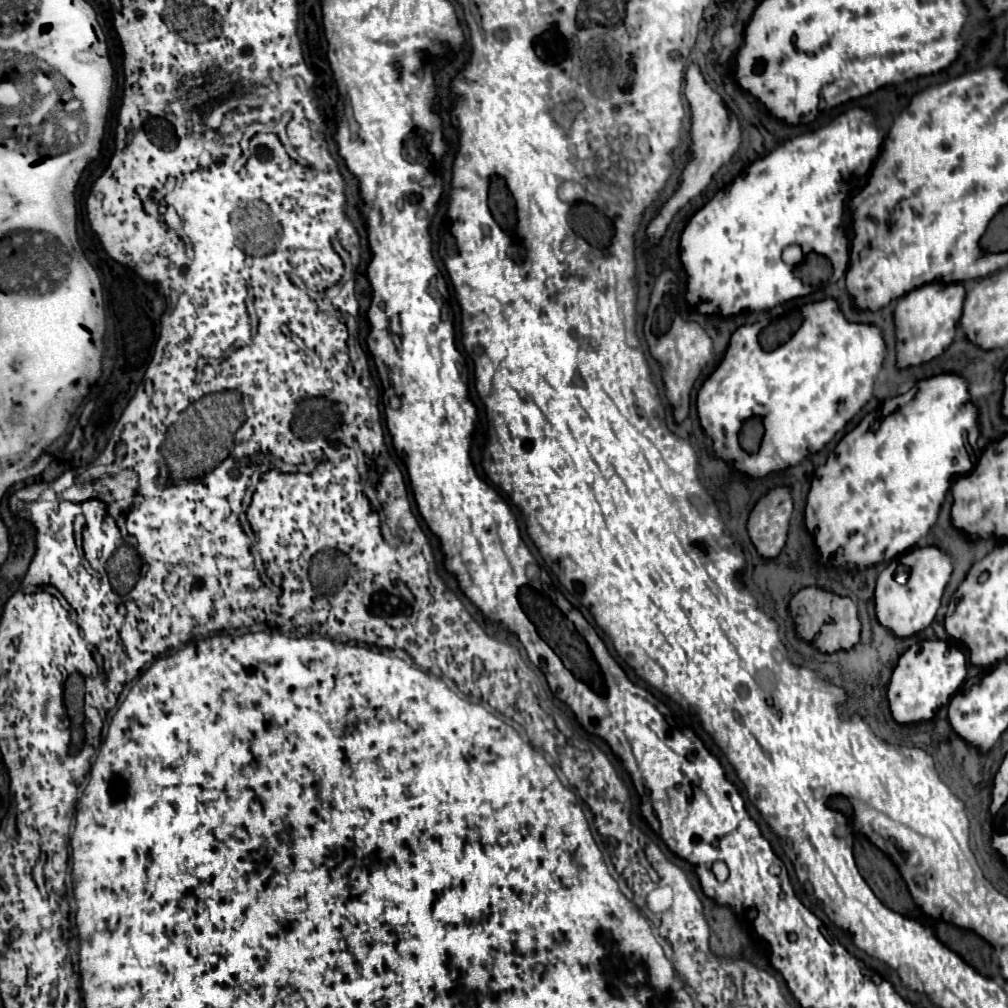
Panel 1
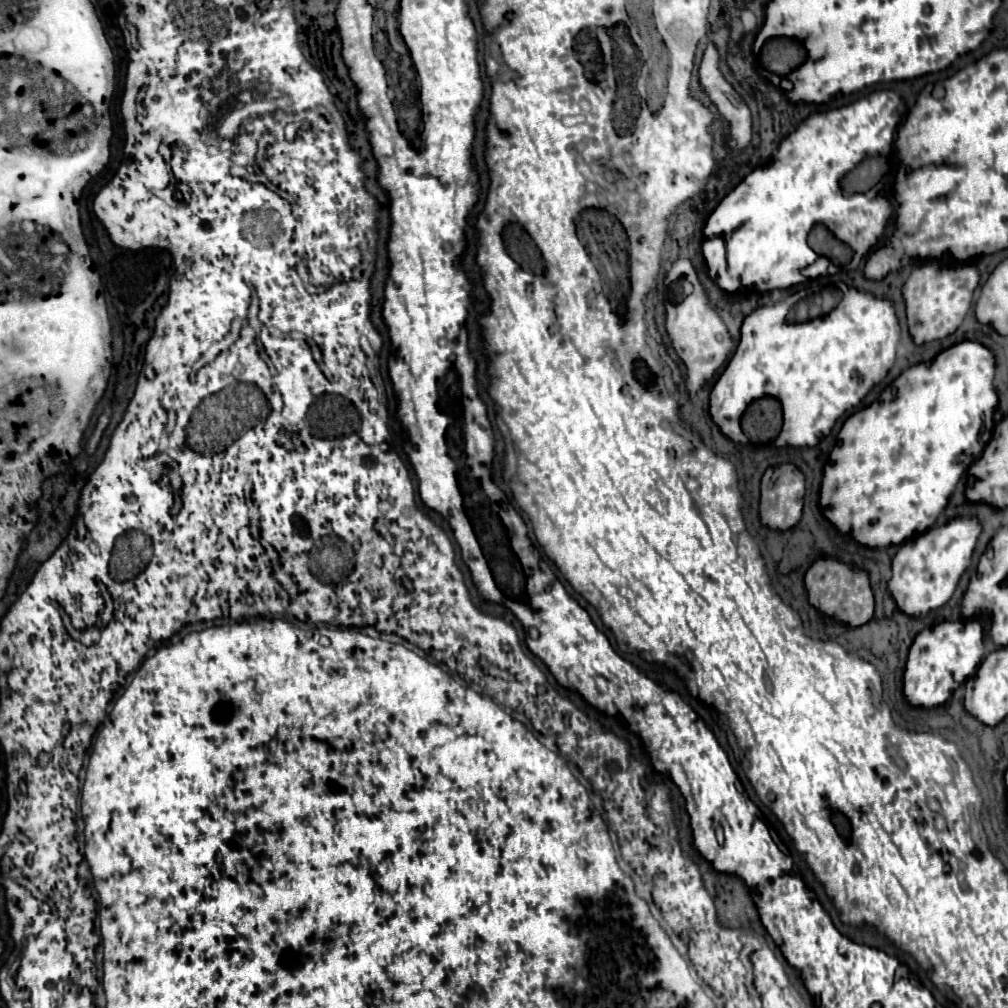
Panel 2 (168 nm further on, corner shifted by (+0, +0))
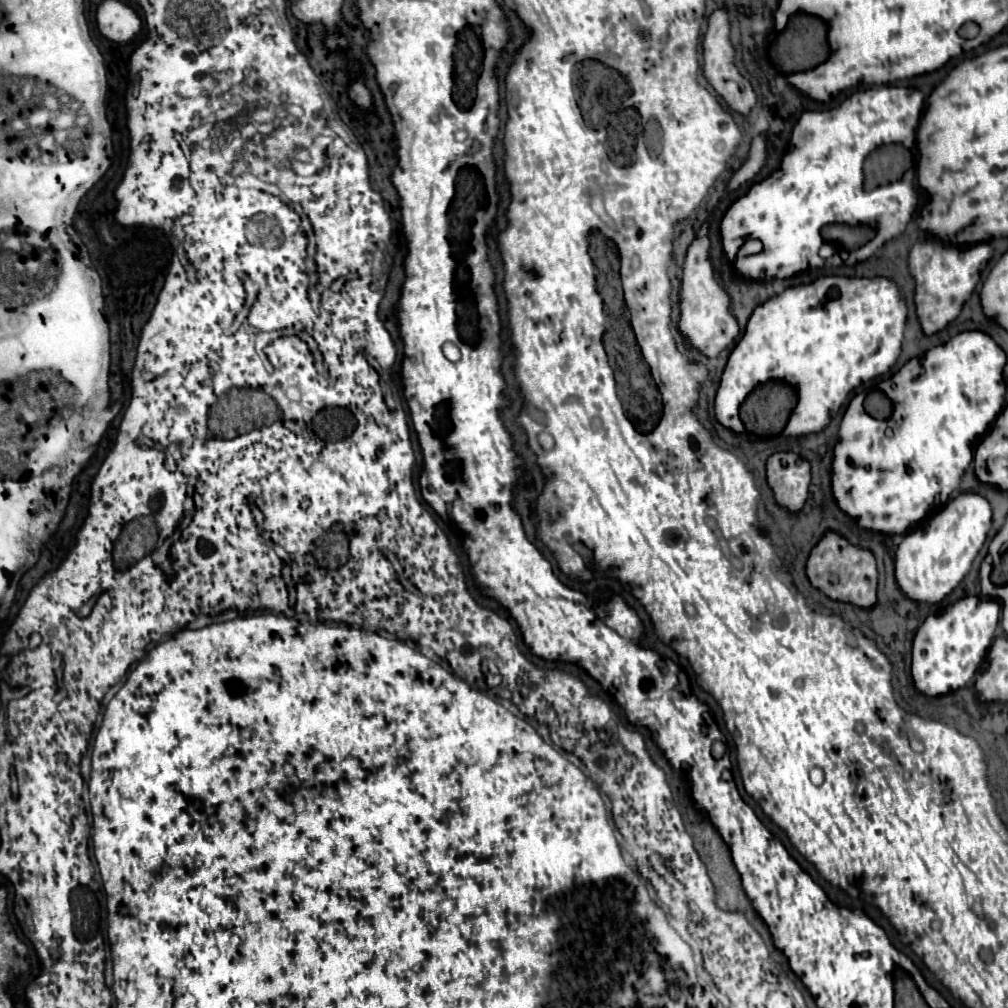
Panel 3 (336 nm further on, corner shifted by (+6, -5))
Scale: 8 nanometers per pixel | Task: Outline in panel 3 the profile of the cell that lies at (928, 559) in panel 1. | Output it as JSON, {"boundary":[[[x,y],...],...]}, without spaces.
{"boundary":[[[960,493],[938,513],[906,533],[896,551],[896,581],[902,593],[920,603],[938,603],[960,585],[992,527],[992,505],[980,493]]]}

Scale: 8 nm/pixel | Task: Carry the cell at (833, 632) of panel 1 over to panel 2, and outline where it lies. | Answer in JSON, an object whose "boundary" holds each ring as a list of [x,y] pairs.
{"boundary":[[[818,558],[804,576],[804,586],[808,592],[808,602],[826,618],[846,626],[862,626],[872,620],[874,614],[874,596],[870,590],[868,574],[854,570],[838,560]]]}

